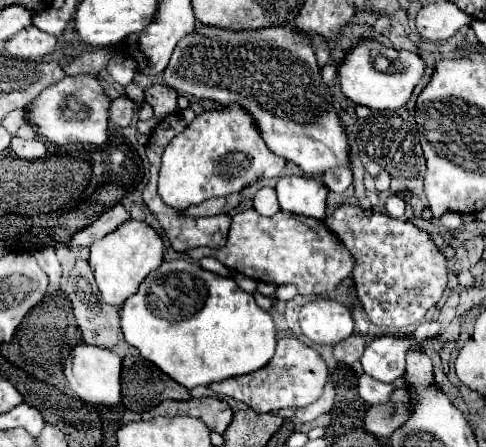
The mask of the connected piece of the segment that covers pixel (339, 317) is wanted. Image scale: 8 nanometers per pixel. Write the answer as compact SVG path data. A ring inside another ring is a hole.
M314 299L300 309L300 329L314 343L334 345L354 333L354 319L346 305Z

